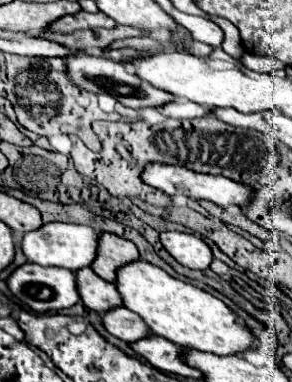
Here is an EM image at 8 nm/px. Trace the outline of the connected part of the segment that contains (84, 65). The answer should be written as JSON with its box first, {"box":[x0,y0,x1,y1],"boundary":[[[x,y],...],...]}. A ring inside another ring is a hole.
{"box":[63,50,173,108],"boundary":[[[75,50],[73,54],[65,56],[63,58],[65,64],[67,64],[67,78],[79,86],[81,90],[89,90],[89,92],[95,92],[95,94],[111,94],[115,96],[123,106],[129,106],[129,108],[147,108],[147,106],[161,106],[165,102],[171,102],[173,96],[151,86],[149,82],[143,82],[137,74],[131,74],[131,70],[127,72],[123,64],[119,62],[113,62],[113,60],[107,60],[103,56],[93,56],[93,54],[87,54],[83,50]]]}

